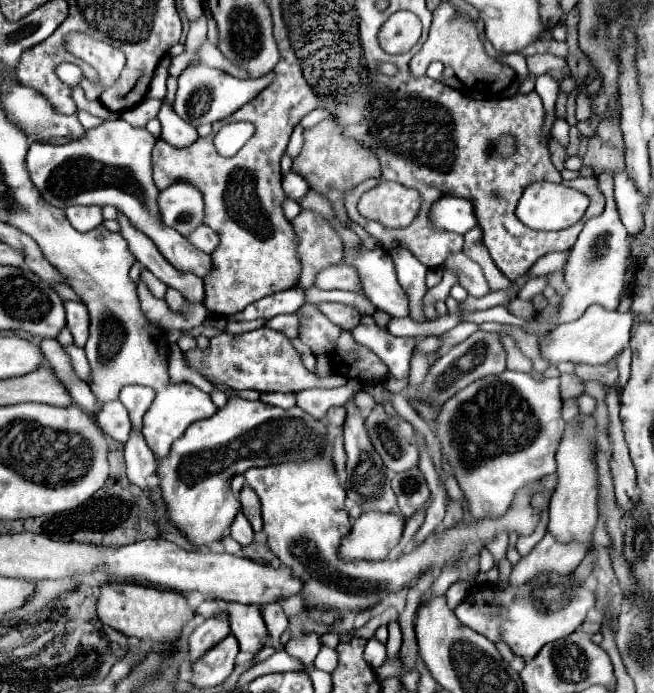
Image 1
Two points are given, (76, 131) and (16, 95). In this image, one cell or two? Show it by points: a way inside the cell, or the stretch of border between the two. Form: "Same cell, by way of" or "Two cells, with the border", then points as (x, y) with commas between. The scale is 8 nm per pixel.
Same cell, by way of (71, 124), (63, 120)

